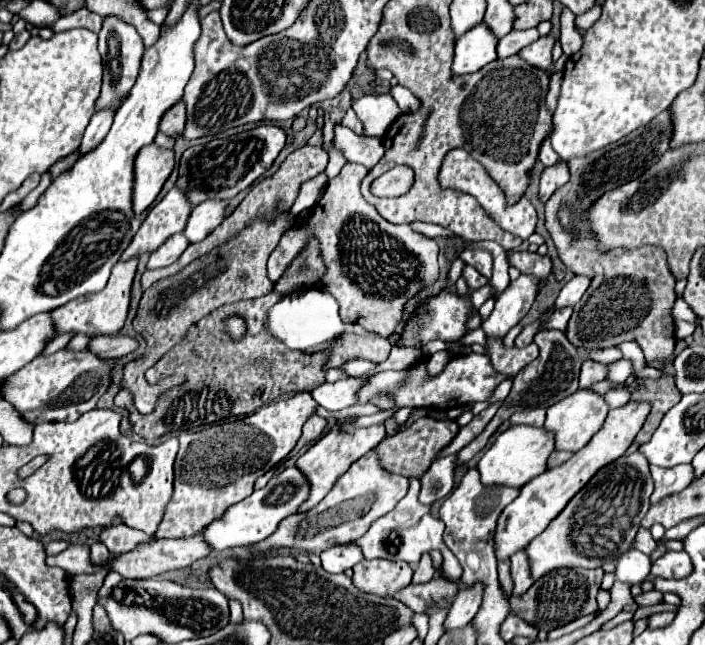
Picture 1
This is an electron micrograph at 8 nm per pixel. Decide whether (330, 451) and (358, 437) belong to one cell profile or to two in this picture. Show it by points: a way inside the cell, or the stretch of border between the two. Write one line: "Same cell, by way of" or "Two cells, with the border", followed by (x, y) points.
Same cell, by way of (334, 442)

